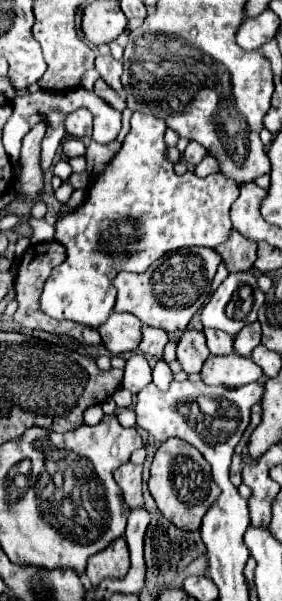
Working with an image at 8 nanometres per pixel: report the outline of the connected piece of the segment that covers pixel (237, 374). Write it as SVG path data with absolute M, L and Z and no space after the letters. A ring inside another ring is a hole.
M233 352L227 356L209 356L203 364L201 380L213 386L239 388L257 382L261 374L261 368L251 358L243 358Z

